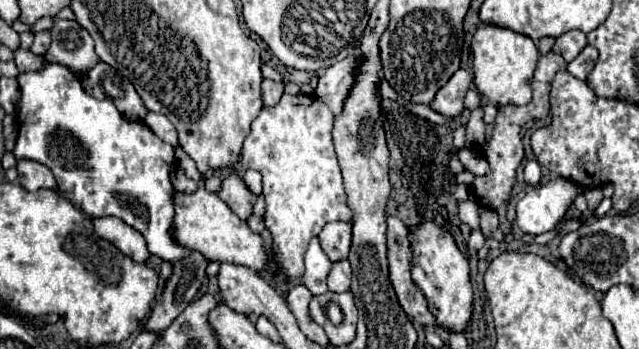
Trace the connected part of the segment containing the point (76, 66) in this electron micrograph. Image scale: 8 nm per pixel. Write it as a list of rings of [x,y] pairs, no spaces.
[[[55,19],[51,39],[51,47],[45,55],[49,63],[65,65],[75,75],[85,75],[89,69],[93,69],[93,65],[99,63],[91,35],[77,21]]]

